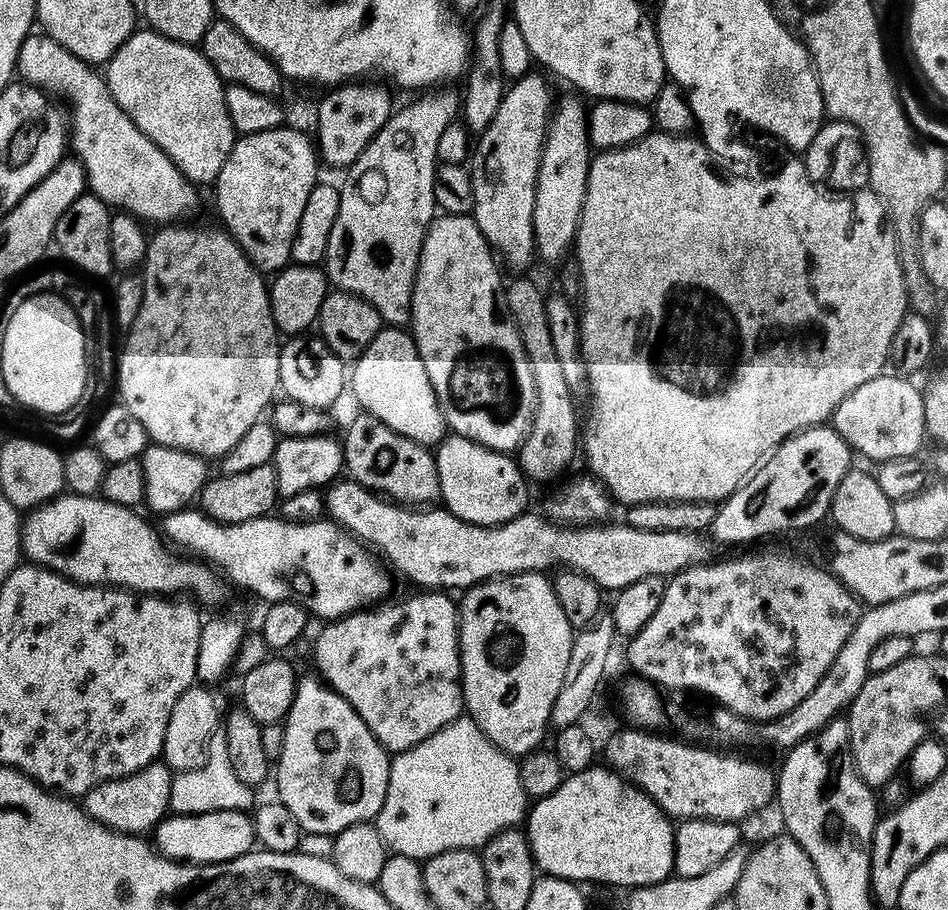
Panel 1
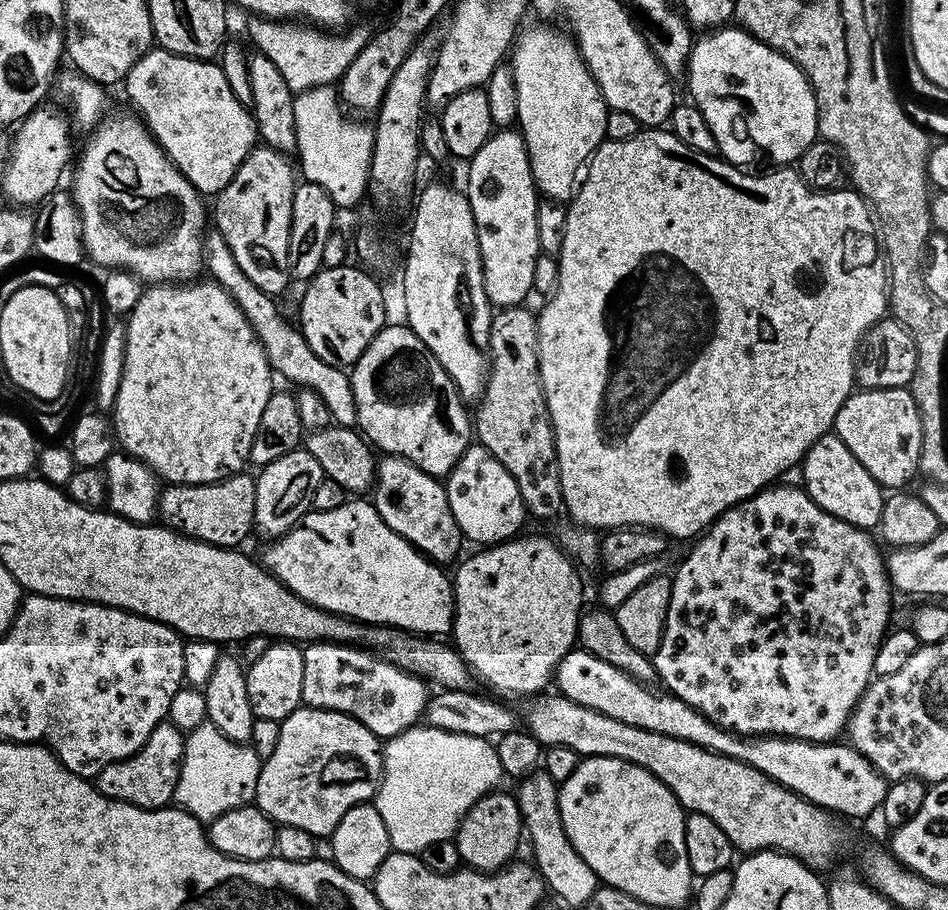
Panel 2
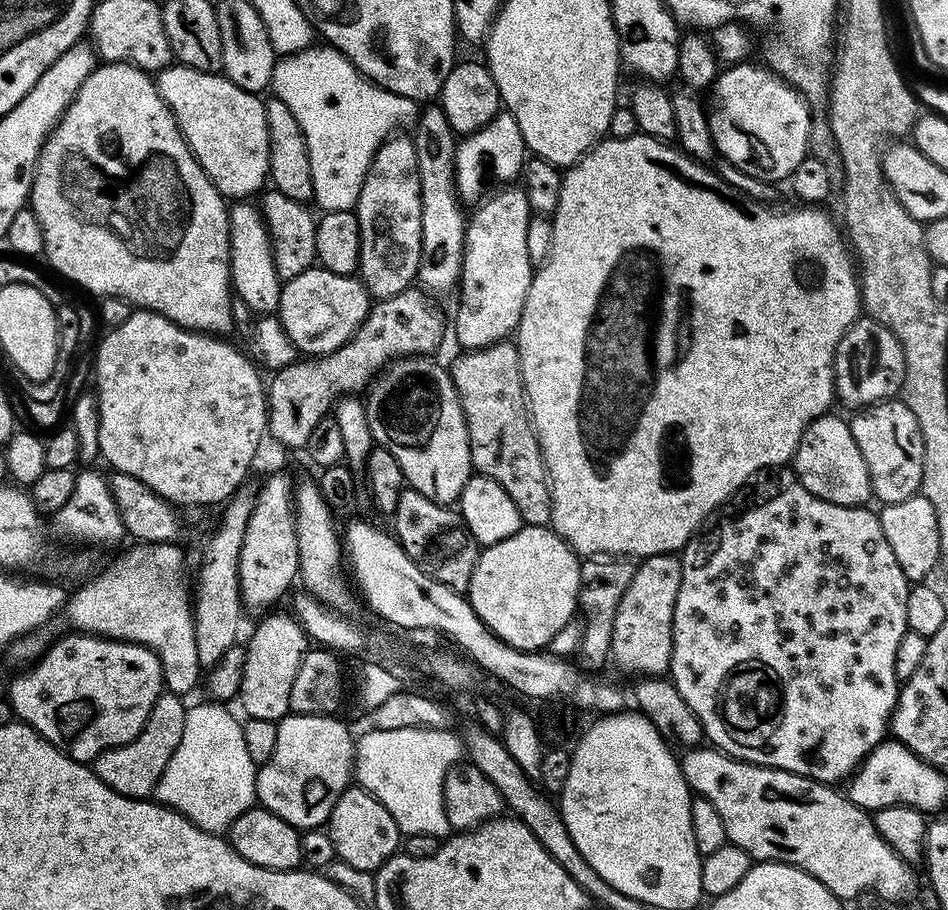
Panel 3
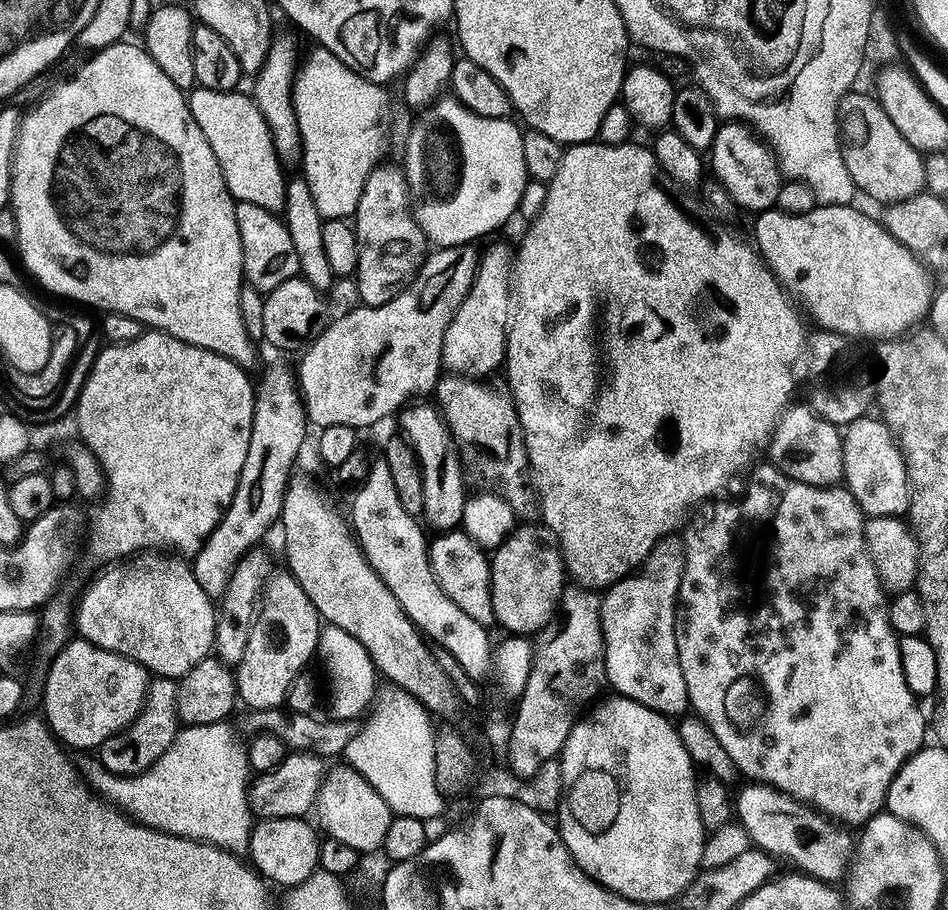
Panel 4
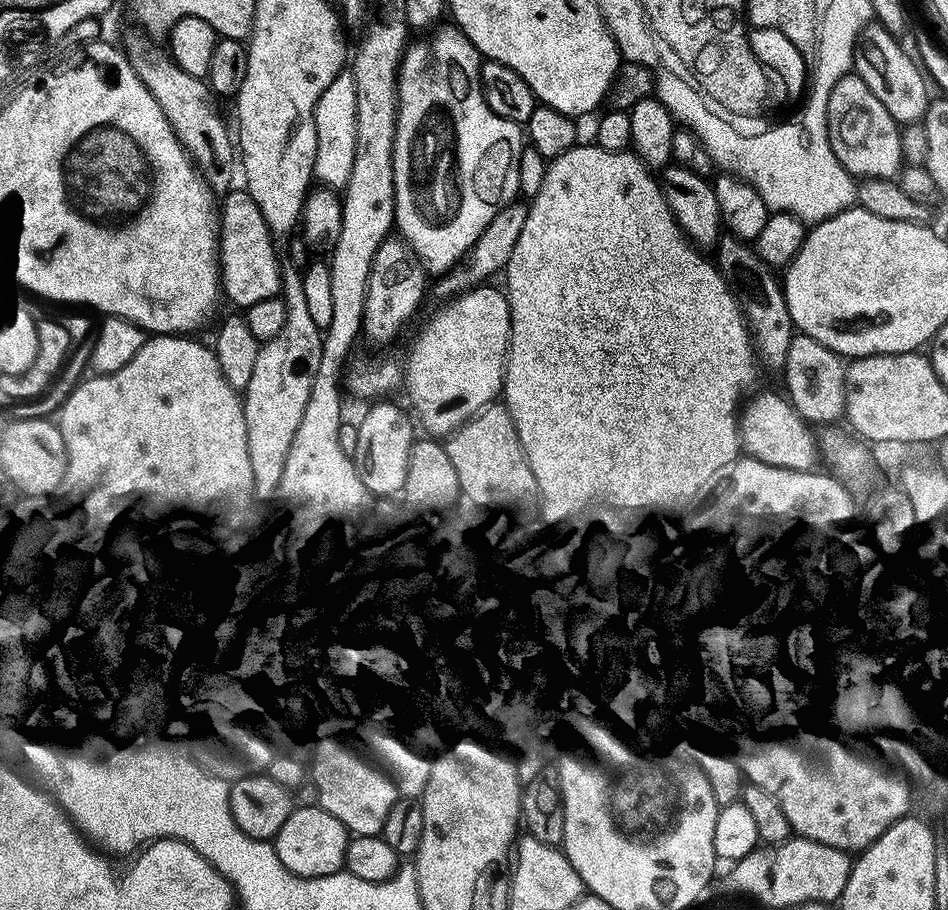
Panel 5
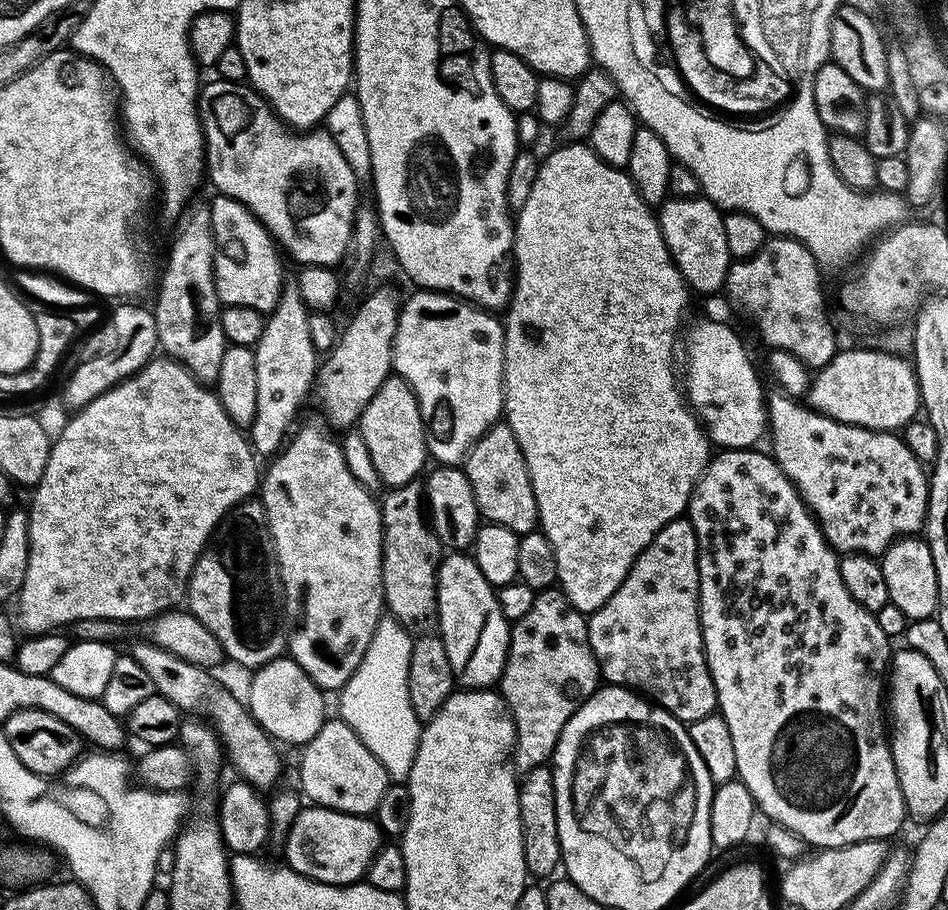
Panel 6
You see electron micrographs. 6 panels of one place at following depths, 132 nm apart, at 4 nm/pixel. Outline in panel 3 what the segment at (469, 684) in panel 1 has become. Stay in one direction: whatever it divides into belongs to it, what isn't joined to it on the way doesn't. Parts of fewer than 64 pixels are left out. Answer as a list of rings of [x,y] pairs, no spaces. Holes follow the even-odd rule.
[[[529,524],[479,553],[466,595],[472,608],[502,642],[523,652],[539,652],[574,619],[580,603],[580,565],[577,553],[548,526]]]

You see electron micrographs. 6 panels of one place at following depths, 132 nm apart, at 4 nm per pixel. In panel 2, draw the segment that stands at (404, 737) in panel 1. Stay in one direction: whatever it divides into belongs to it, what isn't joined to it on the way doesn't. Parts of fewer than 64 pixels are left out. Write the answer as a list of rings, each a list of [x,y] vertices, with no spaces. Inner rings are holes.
[[[312,642],[303,649],[302,701],[309,708],[321,708],[331,712],[341,712],[353,716],[366,730],[375,736],[387,738],[402,734],[407,728],[415,728],[421,723],[424,708],[430,699],[429,685],[420,677],[394,666],[383,656],[350,644],[330,644]]]

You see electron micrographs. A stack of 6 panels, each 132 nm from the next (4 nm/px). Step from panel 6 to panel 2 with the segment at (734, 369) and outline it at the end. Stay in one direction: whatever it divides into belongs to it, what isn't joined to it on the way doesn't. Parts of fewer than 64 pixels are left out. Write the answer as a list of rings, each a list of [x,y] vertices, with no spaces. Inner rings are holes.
[[[835,434],[818,438],[814,446],[805,454],[802,461],[804,481],[802,487],[808,497],[822,510],[834,514],[834,518],[842,518],[842,522],[850,522],[854,526],[865,530],[872,530],[879,525],[882,518],[882,506],[886,496],[879,482],[850,454],[846,442]]]

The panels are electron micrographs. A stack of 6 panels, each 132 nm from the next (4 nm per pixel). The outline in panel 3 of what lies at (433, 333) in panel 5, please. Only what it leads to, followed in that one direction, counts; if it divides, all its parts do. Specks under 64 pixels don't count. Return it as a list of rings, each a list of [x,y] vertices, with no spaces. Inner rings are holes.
[[[504,186],[501,188],[504,188],[501,192],[494,193],[492,197],[489,195],[479,205],[481,208],[473,216],[471,213],[464,230],[464,261],[460,267],[458,281],[460,305],[456,308],[456,340],[460,343],[459,347],[464,350],[485,348],[496,344],[515,330],[520,324],[522,306],[530,290],[534,266],[526,255],[526,226],[534,213],[528,206],[523,187]]]

